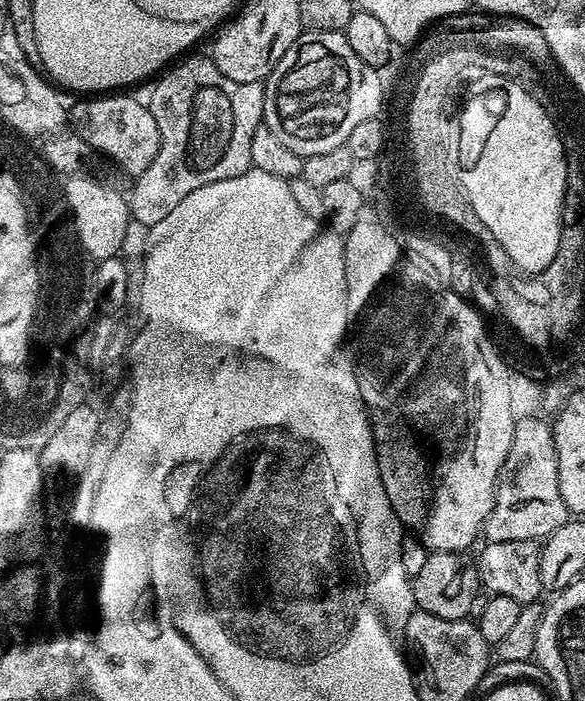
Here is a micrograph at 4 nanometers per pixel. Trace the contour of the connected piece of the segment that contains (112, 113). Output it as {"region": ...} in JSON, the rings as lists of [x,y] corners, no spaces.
{"region":[[[100,94],[95,98],[80,98],[73,106],[73,117],[80,120],[80,129],[84,133],[84,138],[88,137],[88,144],[93,153],[104,156],[112,156],[112,160],[124,172],[129,172],[132,178],[140,176],[150,162],[154,162],[154,157],[158,154],[160,145],[160,135],[158,134],[158,122],[154,122],[154,114],[148,108],[147,103],[135,100],[128,94]]]}

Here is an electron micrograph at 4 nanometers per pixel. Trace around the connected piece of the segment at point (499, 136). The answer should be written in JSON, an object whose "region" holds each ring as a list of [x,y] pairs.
{"region":[[[523,83],[496,86],[498,118],[482,152],[466,156],[460,175],[474,212],[524,274],[540,273],[558,254],[567,190],[564,144],[550,114]]]}

